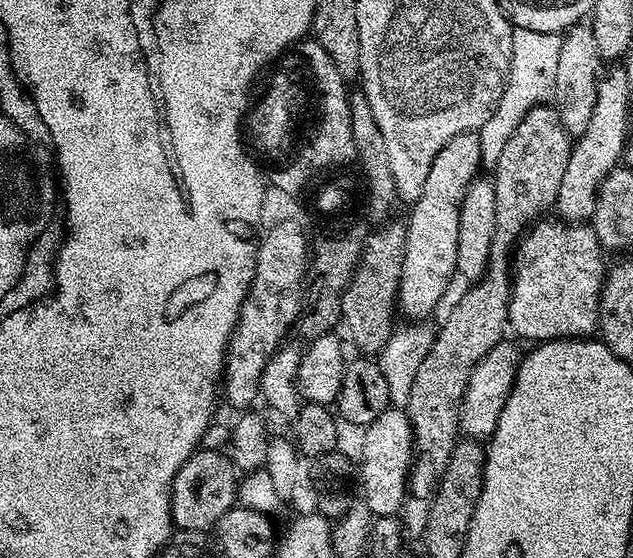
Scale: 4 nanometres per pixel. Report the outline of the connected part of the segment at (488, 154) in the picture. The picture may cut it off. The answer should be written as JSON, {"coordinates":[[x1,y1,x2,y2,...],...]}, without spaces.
{"coordinates":[[522,27,513,28,513,44,511,53,511,69,509,82,505,84,505,96,499,101,495,113,481,126,481,162,486,168,493,168,499,161,499,153,503,153,503,145,507,145,507,137,523,121,525,114,533,107,540,107,553,94,555,85,555,68,559,66,559,49,561,35,557,33,539,33]]}

